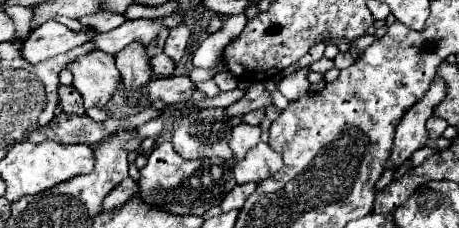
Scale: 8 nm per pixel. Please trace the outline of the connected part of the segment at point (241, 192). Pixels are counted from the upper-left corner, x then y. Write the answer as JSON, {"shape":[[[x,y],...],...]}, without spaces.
{"shape":[[[238,184],[224,200],[222,200],[222,204],[220,204],[220,208],[222,208],[222,212],[230,212],[230,210],[234,210],[234,208],[242,208],[244,206],[244,202],[246,202],[246,198],[252,194],[256,190],[256,184]]]}

